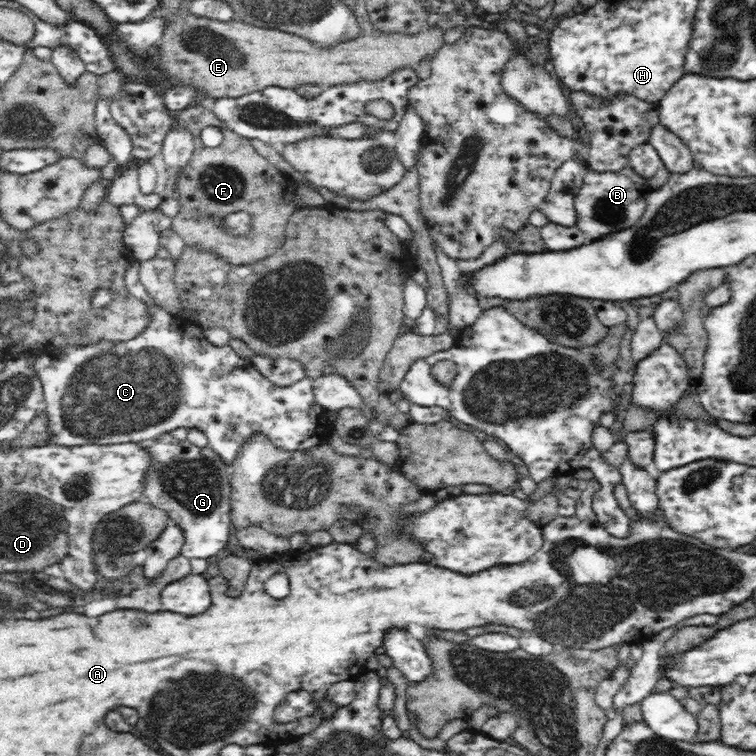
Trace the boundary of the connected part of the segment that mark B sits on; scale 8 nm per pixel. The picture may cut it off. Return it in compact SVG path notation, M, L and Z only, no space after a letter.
M629 166L618 172L586 173L575 198L576 225L587 239L592 240L626 230L634 226L644 214L647 196L652 190L646 184L646 178L636 174Z

